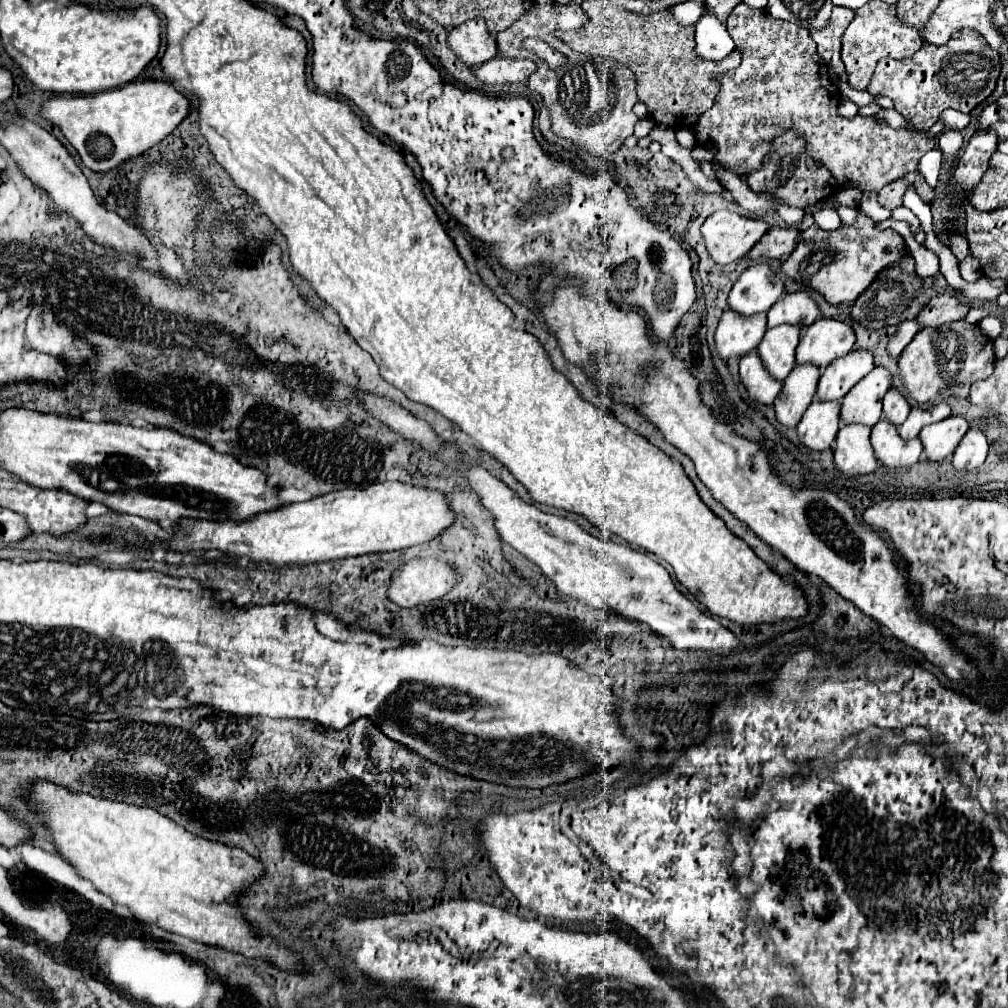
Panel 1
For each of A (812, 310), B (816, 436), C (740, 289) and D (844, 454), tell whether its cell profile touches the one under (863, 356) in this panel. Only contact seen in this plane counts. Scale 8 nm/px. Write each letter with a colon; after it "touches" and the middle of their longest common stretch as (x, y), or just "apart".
A: apart
B: touches (827, 400)
C: apart
D: apart

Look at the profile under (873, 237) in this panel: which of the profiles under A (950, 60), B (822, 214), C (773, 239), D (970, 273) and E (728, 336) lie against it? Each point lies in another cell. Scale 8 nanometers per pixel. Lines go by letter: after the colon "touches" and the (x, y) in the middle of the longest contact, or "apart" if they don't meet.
A: apart
B: touches (826, 229)
C: touches (793, 248)
D: apart
E: apart

